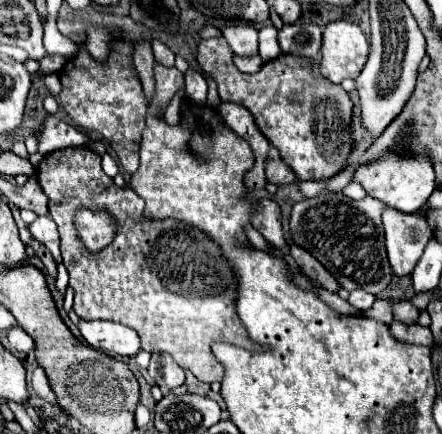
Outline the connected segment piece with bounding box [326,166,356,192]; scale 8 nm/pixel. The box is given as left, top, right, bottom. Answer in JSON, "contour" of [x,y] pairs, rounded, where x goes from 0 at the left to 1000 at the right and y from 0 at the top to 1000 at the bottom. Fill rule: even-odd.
{"contour":[[[783,382],[778,396],[765,396],[760,406],[751,406],[751,410],[738,419],[738,438],[747,438],[747,442],[760,438],[760,442],[769,442],[769,438],[796,415],[801,392],[805,392],[805,382]]]}

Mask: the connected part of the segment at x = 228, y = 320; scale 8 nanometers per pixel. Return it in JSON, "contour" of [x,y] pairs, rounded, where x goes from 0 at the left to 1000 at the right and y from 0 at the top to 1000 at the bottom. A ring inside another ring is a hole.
{"contour":[[[204,336],[127,346],[100,359],[86,382],[86,419],[109,447],[113,498],[131,516],[140,604],[172,673],[167,714],[181,733],[253,737],[303,756],[326,806],[380,811],[394,834],[471,885],[507,866],[507,848],[480,811],[484,788],[507,783],[557,806],[602,806],[597,793],[566,783],[534,724],[538,641],[502,590],[502,571],[430,516],[330,502],[326,461],[303,438],[262,433],[226,382],[226,355]],[[186,475],[244,484],[262,512],[276,512],[258,553],[231,581],[199,581],[172,535],[167,498]]]}

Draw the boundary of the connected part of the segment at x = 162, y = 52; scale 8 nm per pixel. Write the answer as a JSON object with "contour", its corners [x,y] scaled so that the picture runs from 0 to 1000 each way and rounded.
{"contour":[[[344,92],[344,115],[348,115],[348,134],[357,147],[394,152],[394,124],[389,124],[389,115],[380,115],[380,106],[371,97]]]}

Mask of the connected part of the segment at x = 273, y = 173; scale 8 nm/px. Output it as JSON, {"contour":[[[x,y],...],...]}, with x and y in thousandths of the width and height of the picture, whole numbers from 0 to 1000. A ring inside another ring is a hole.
{"contour":[[[624,341],[606,346],[606,364],[602,364],[602,415],[624,424],[624,429],[643,429],[643,424],[661,424],[670,415],[665,396],[643,378],[643,369],[633,364]]]}

